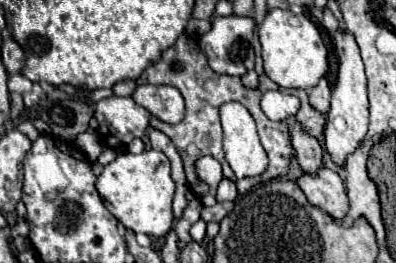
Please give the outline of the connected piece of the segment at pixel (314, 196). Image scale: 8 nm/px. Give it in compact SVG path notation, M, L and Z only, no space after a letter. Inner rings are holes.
M321 167L321 171L315 177L301 175L297 185L305 193L311 205L319 207L327 215L331 215L335 221L341 221L347 215L349 199L339 173L327 167Z

